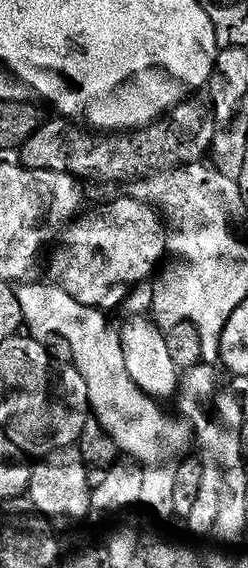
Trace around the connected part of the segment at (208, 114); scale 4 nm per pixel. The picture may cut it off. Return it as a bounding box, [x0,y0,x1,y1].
[20,90,216,182]

